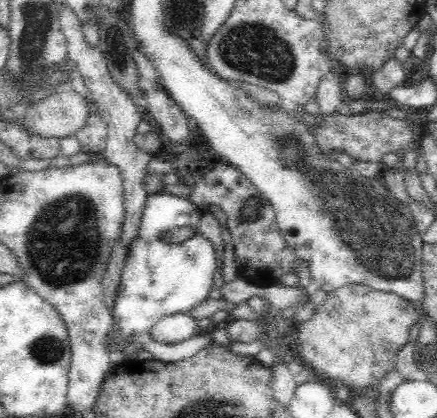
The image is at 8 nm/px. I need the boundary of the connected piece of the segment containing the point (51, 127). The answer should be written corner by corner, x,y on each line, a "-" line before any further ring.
69,86
54,89
41,102
38,107
30,107
24,111
23,126
30,133
58,138
76,135
77,131
86,125
90,115
90,102
87,97
80,95

